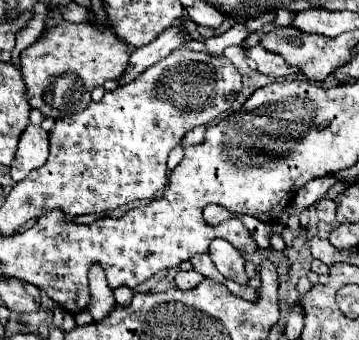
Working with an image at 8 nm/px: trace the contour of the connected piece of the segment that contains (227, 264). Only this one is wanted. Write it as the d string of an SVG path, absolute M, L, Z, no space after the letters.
M212 240L208 254L226 280L248 284L248 276L244 272L244 258L240 252L236 252L236 248L232 248L232 244L228 244L226 240Z

